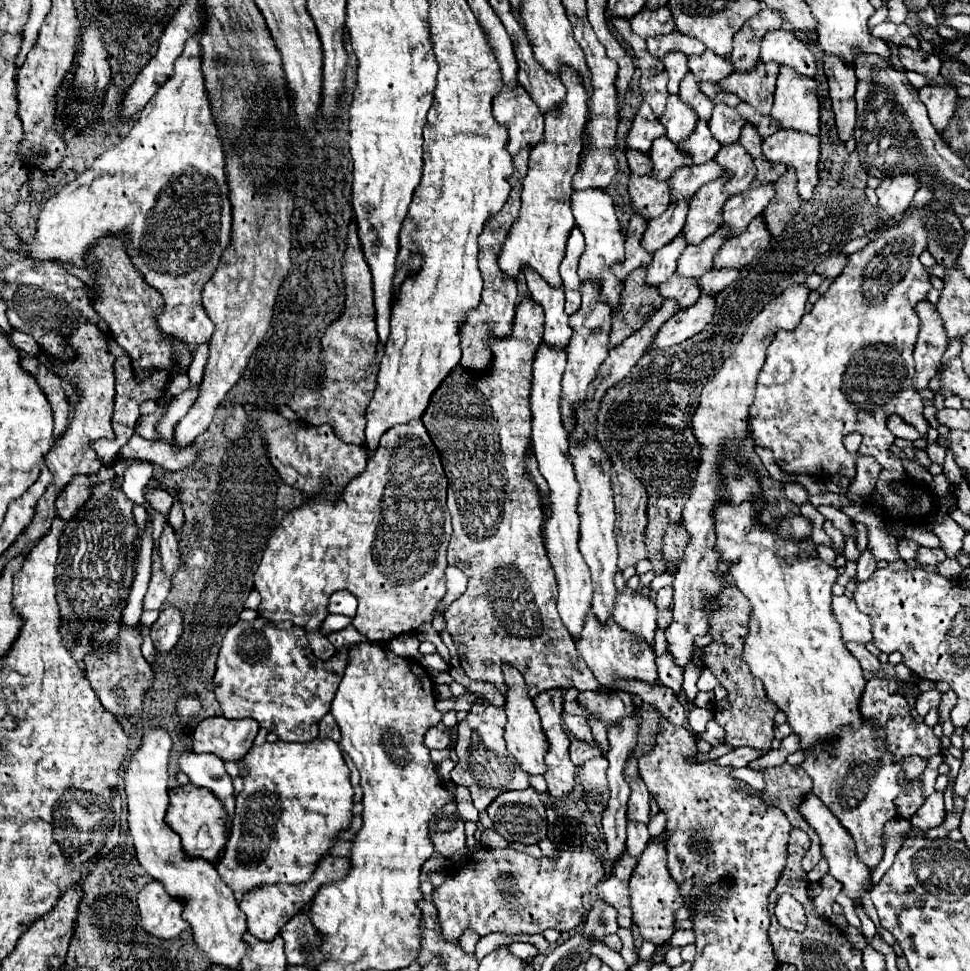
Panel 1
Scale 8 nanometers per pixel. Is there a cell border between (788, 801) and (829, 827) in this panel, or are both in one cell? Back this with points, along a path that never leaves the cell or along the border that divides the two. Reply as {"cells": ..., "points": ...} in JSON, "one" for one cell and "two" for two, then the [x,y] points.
{"cells":"two","points":[[812,790],[799,804],[799,812],[818,834],[823,857]]}

